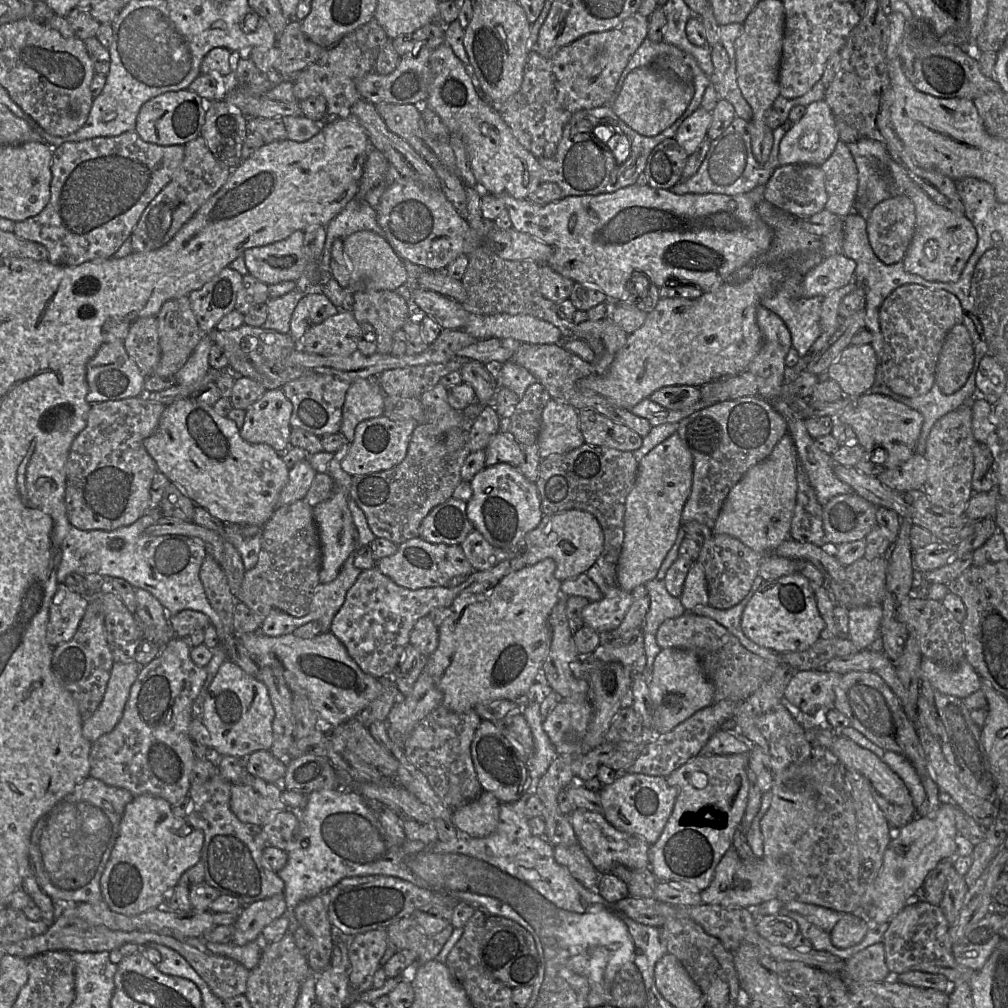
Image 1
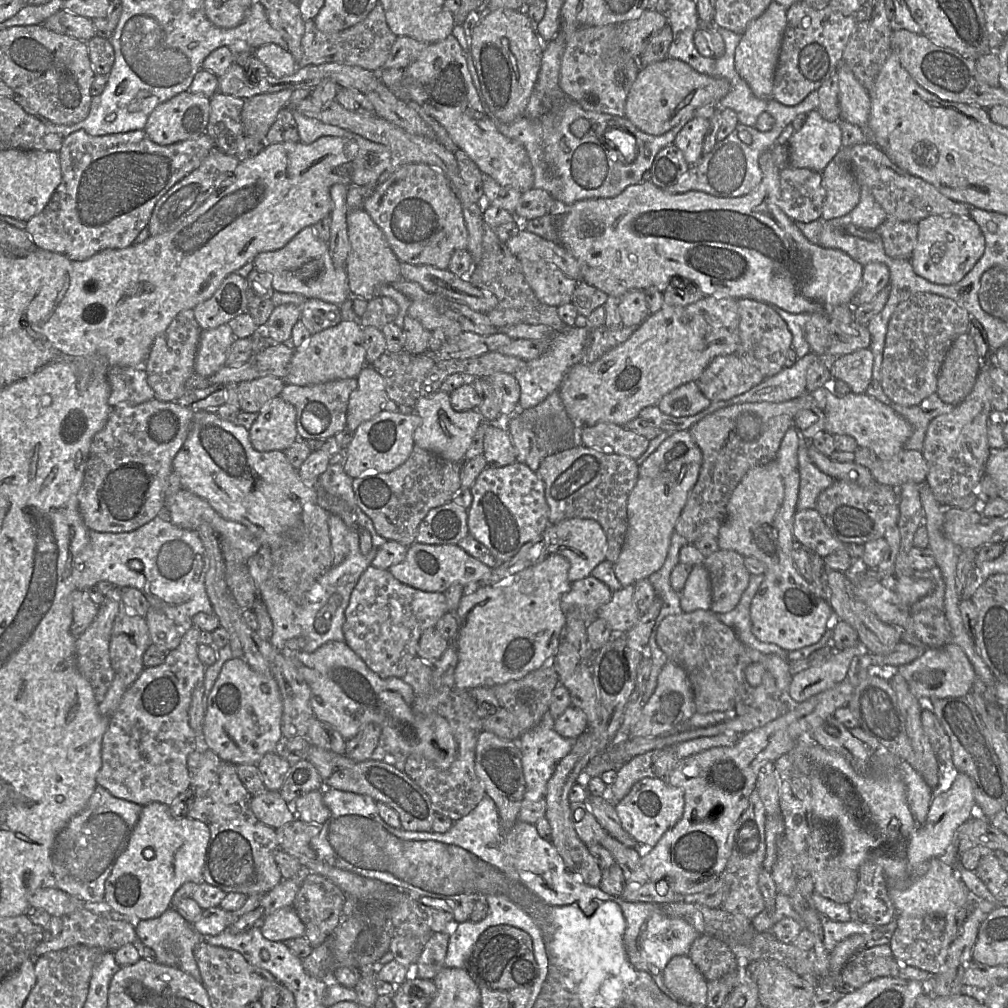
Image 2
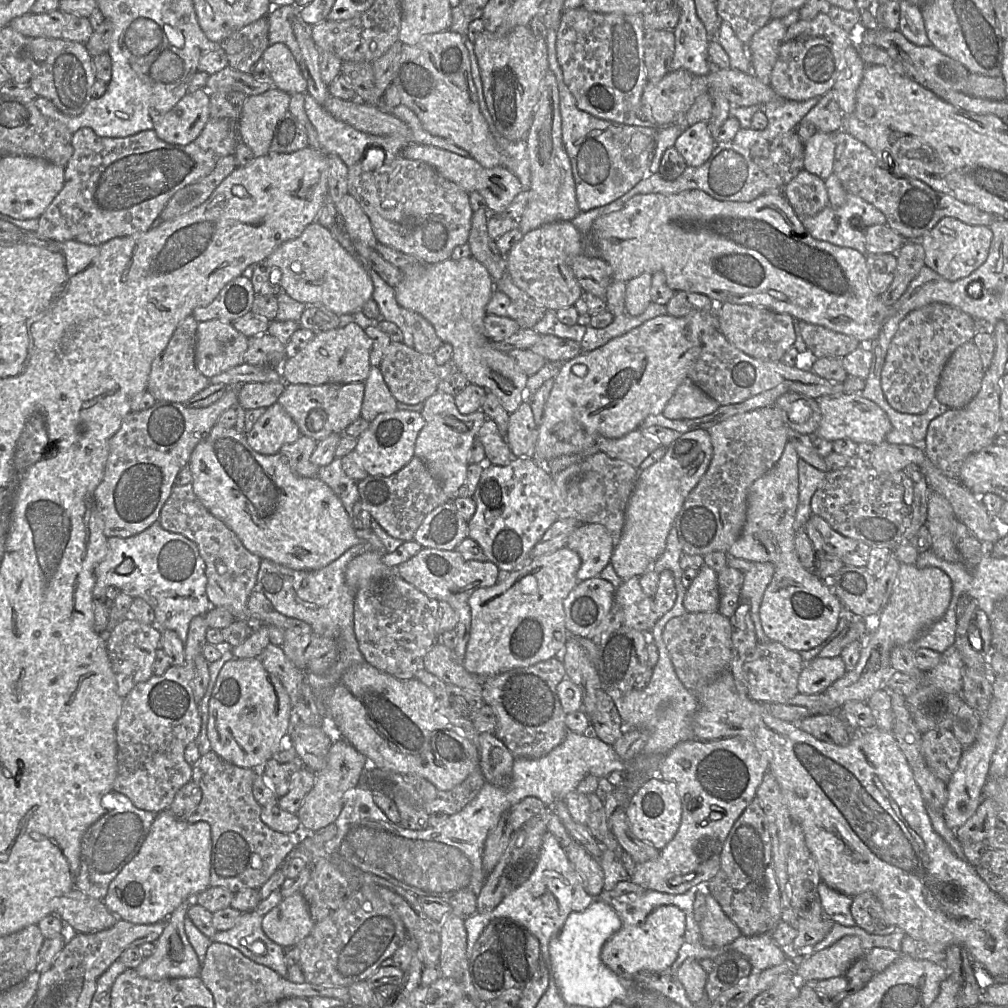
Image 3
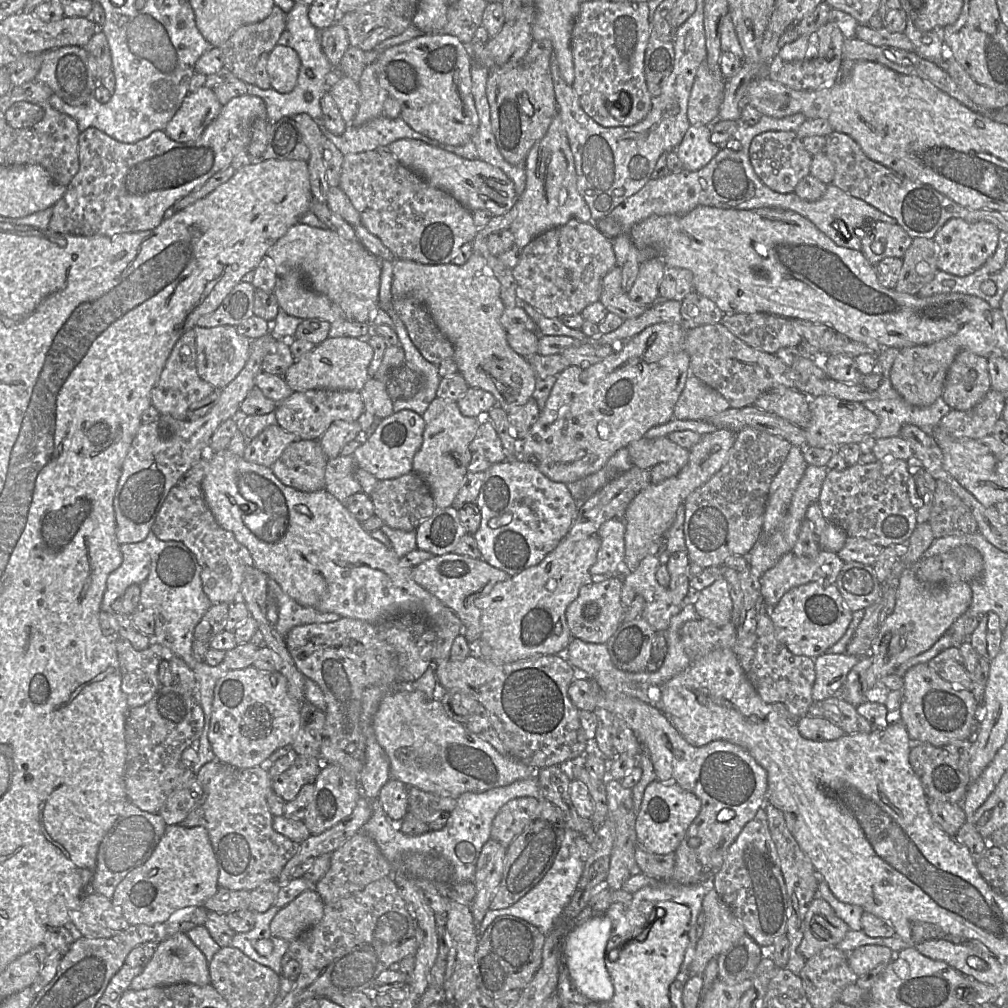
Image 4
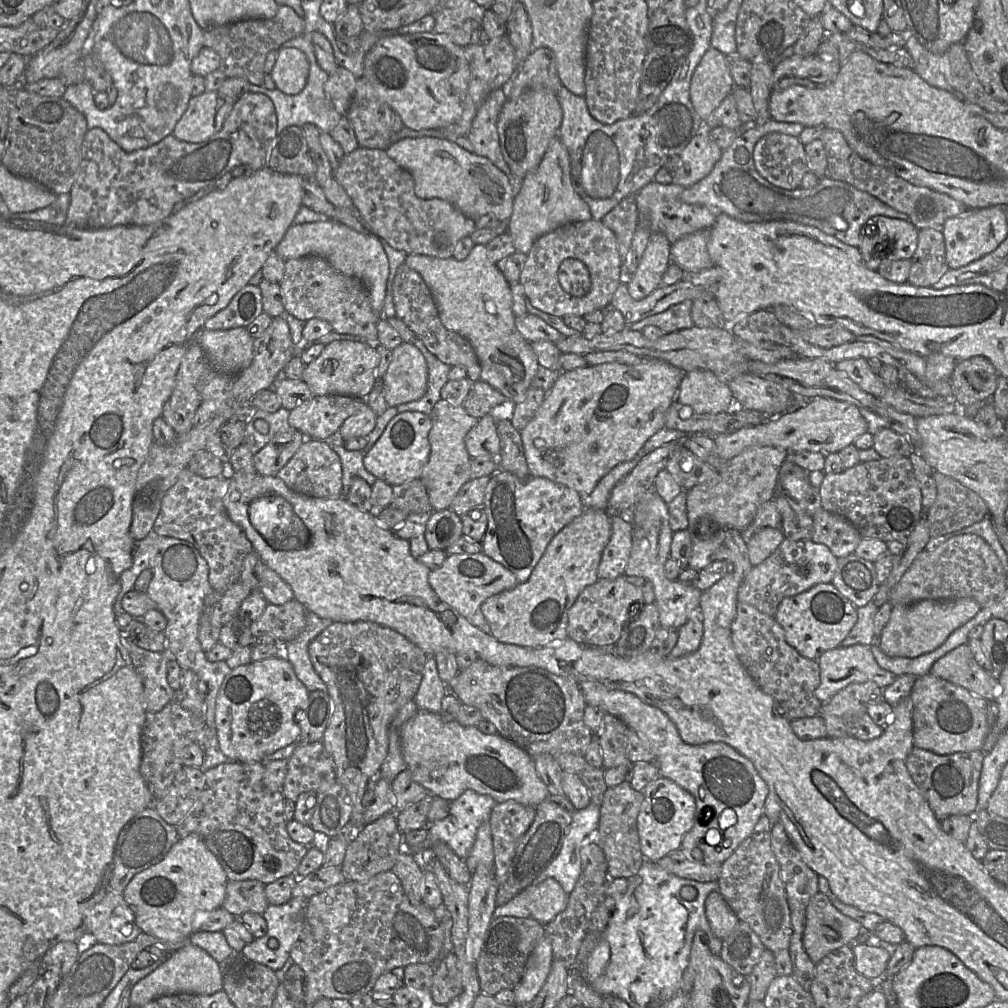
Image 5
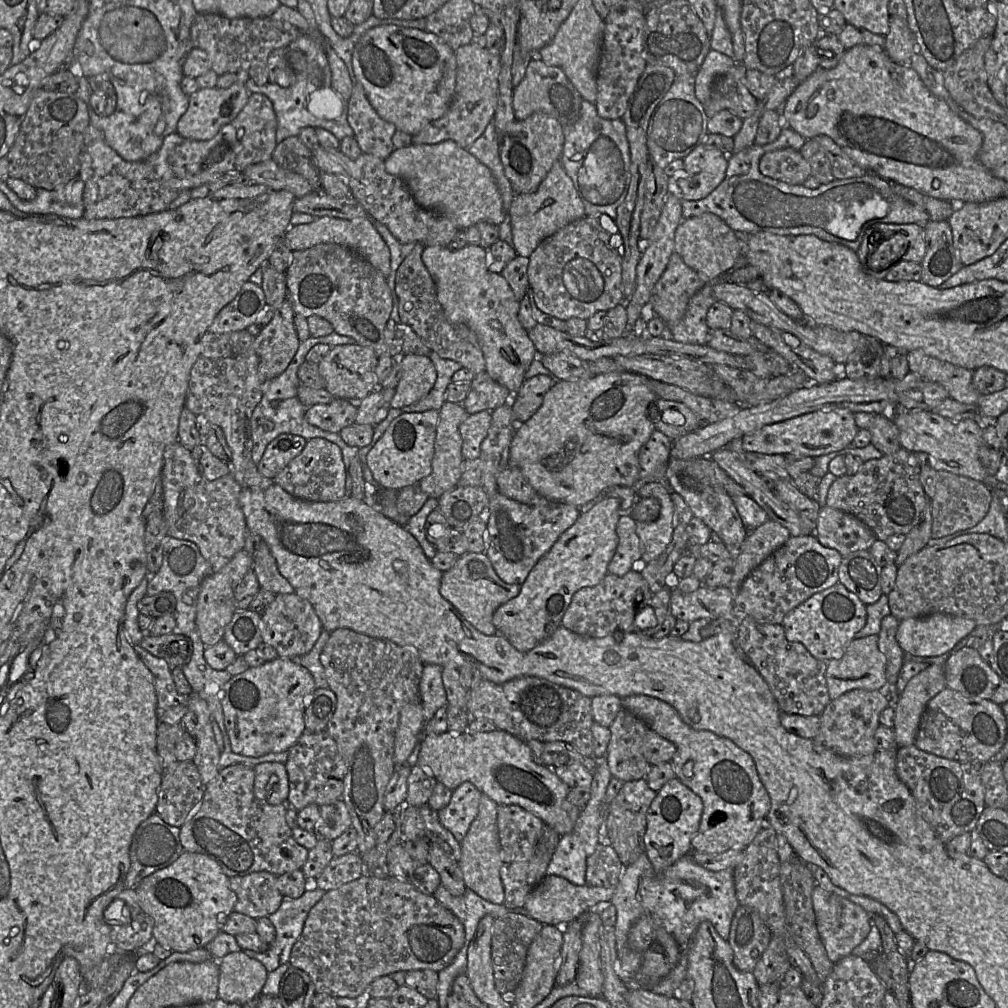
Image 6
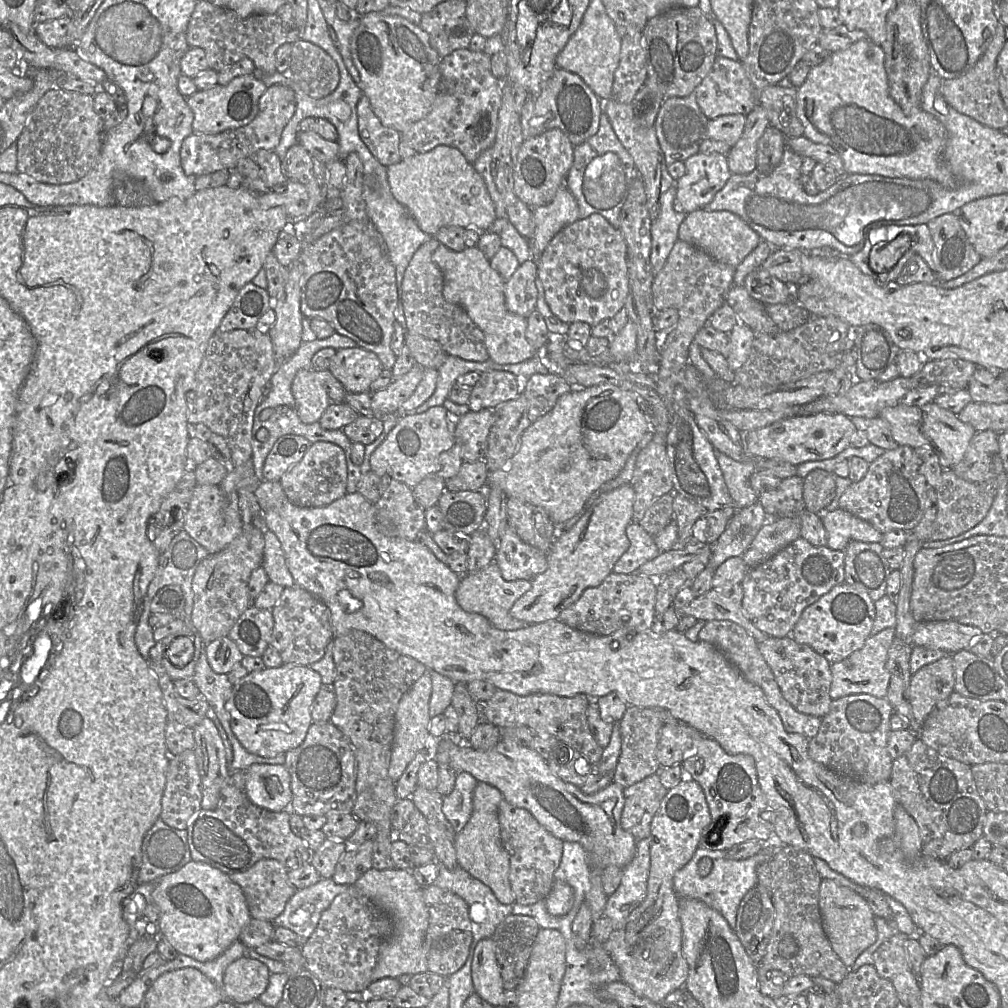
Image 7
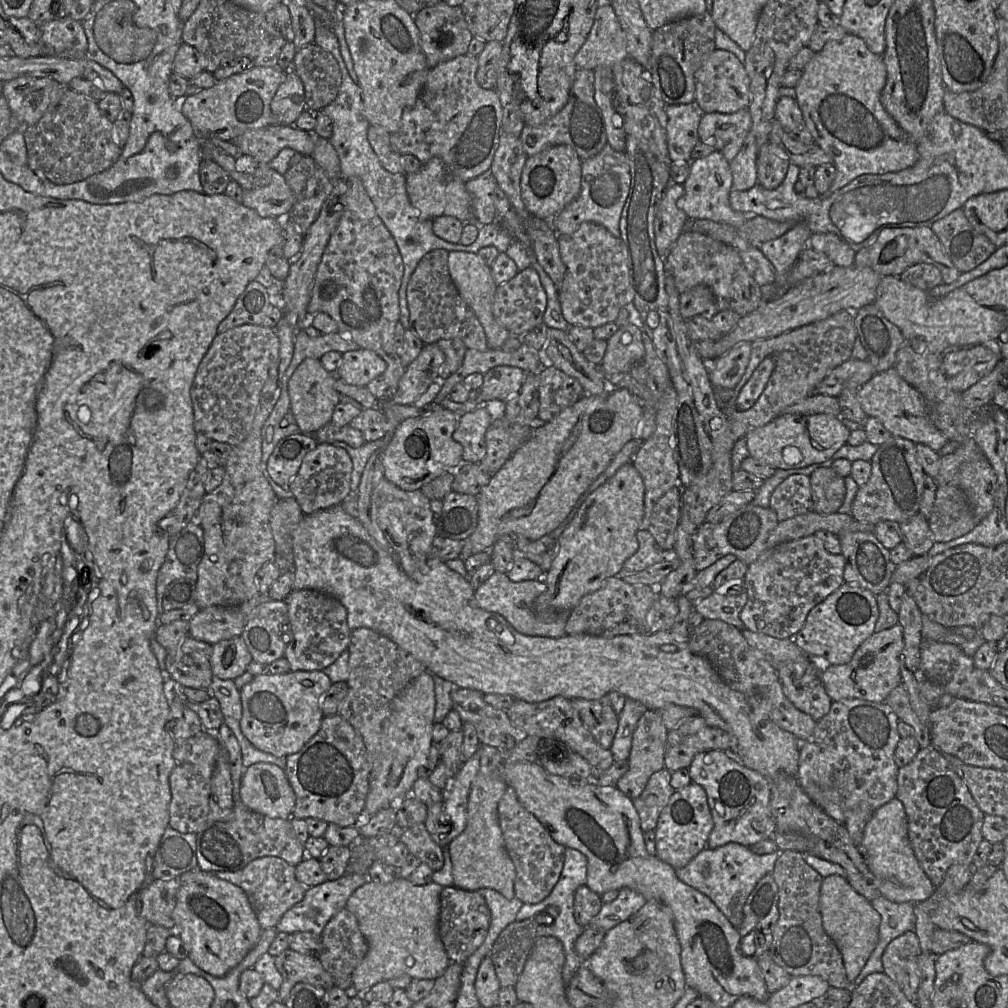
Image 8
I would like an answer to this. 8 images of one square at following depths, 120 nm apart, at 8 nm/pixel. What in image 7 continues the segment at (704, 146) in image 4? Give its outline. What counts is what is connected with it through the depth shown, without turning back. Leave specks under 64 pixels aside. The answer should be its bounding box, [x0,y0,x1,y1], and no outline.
[675,153,732,212]

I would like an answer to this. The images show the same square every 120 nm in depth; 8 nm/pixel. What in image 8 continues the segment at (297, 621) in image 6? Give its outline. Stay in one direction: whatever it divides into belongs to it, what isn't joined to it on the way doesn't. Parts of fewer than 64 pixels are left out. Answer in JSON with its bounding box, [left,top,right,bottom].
[284,589,352,671]

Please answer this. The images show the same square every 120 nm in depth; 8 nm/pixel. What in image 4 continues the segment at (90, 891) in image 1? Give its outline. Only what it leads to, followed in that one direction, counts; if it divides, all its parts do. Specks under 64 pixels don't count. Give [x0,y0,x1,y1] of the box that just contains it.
[92,800,167,899]

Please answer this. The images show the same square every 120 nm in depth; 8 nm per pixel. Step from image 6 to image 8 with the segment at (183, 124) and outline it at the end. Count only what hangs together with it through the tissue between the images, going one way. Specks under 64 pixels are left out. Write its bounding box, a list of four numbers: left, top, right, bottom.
[179,67,286,141]

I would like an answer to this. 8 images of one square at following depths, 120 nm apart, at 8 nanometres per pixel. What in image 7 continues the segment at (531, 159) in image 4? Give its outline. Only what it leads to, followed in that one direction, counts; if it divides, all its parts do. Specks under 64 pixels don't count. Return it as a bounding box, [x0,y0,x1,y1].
[528,185,579,260]

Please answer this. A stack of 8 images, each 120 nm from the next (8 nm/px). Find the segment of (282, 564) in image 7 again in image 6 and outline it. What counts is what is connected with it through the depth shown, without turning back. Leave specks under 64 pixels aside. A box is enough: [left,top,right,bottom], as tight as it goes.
[252,541,295,595]

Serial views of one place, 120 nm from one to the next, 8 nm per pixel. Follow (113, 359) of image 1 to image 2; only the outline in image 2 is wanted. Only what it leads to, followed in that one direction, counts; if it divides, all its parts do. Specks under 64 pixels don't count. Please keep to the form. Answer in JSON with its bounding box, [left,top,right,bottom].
[107,366,155,407]

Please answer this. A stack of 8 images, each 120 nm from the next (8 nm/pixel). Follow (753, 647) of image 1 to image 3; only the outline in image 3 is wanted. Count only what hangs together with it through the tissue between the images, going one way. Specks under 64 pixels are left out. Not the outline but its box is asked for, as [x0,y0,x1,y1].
[740,562,774,643]

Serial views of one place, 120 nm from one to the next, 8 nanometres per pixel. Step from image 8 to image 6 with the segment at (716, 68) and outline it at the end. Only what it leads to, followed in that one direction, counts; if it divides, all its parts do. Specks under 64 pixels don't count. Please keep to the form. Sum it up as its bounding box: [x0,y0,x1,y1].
[703,63,759,120]

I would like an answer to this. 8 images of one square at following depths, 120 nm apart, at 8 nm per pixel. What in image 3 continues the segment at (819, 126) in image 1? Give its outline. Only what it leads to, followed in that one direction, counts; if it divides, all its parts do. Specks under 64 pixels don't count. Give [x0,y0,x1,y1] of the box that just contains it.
[804,131,835,180]

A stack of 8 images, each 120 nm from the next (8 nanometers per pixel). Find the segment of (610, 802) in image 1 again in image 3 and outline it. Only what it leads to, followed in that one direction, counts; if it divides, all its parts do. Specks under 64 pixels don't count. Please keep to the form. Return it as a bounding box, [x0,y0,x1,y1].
[625,777,682,850]

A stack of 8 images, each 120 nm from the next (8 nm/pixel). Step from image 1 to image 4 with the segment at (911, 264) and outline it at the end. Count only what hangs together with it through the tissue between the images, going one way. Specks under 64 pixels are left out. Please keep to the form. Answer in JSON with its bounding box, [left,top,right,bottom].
[933,218,1000,276]

